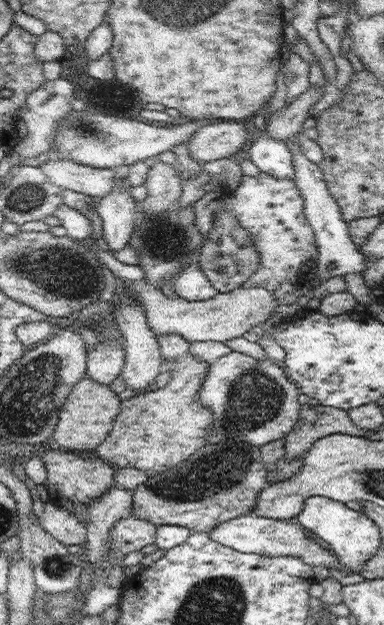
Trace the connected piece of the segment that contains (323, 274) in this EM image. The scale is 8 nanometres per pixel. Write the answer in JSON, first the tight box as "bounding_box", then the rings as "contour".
{"bounding_box":[285,139,368,287],"contour":[[[292,139],[286,140],[285,143],[290,148],[290,152],[292,152],[293,180],[298,190],[300,190],[302,198],[304,198],[304,212],[310,226],[313,228],[318,247],[316,274],[315,278],[310,280],[311,286],[316,287],[323,281],[332,278],[332,276],[344,276],[346,273],[364,274],[364,270],[368,268],[364,264],[364,261],[366,261],[364,255],[360,252],[358,245],[352,242],[350,232],[348,232],[348,224],[342,218],[338,203],[330,194],[319,167],[308,160],[303,154],[301,145],[294,144]]]}

